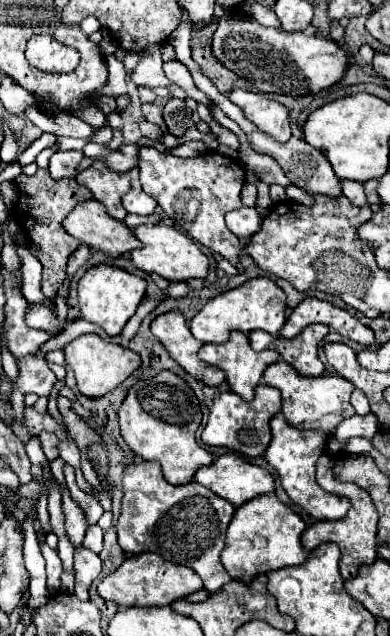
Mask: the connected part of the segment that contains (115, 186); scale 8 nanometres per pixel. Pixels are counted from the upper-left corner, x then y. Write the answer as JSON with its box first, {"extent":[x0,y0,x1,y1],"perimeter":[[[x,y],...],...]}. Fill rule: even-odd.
{"extent":[76,161,130,221],"perimeter":[[[94,161],[88,169],[78,173],[76,181],[86,185],[94,193],[94,199],[100,201],[114,219],[124,221],[128,213],[122,205],[122,195],[130,189],[128,173],[110,171],[104,161]]]}

